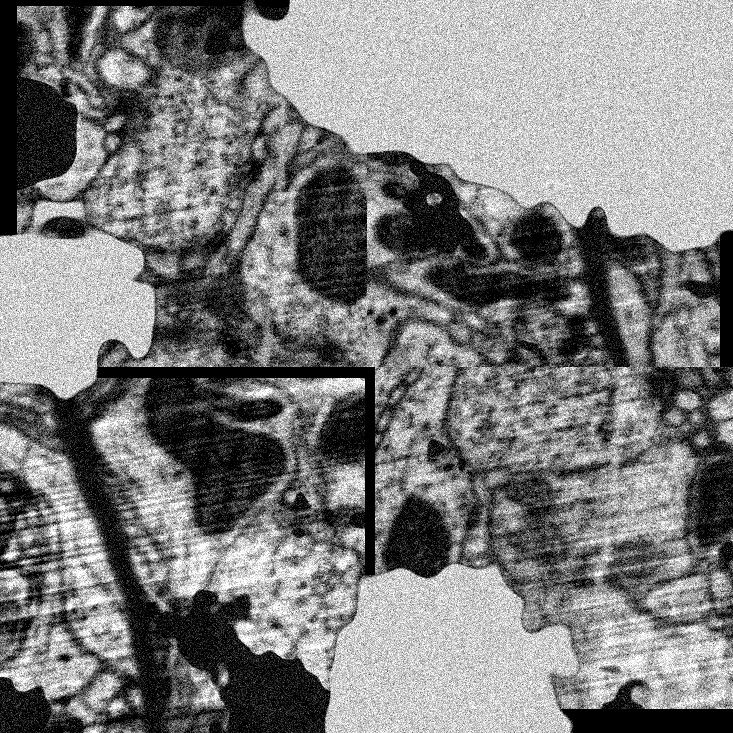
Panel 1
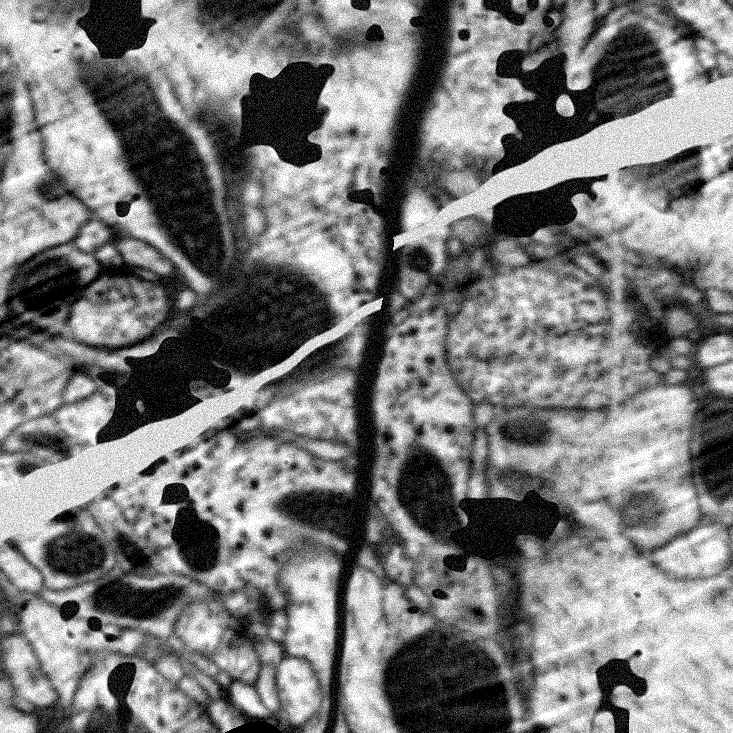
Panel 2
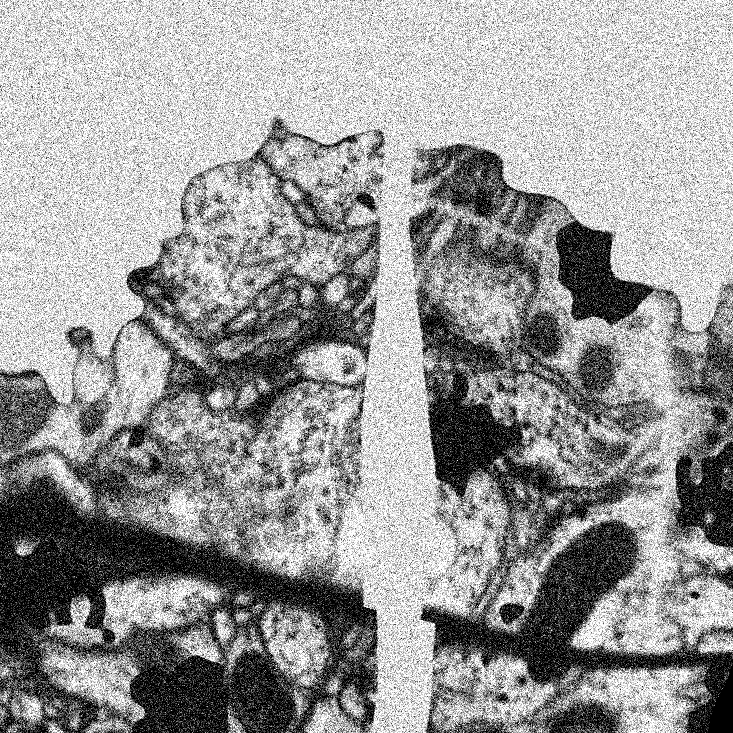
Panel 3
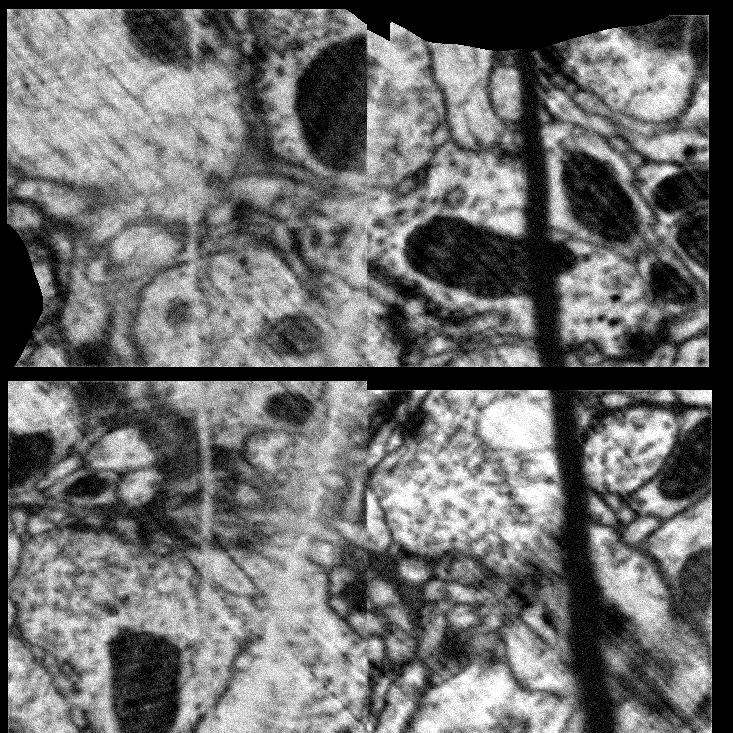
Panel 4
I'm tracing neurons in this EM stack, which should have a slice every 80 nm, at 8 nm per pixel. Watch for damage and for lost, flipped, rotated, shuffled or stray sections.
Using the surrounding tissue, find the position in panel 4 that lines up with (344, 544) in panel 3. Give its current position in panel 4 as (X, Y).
(517, 440)

